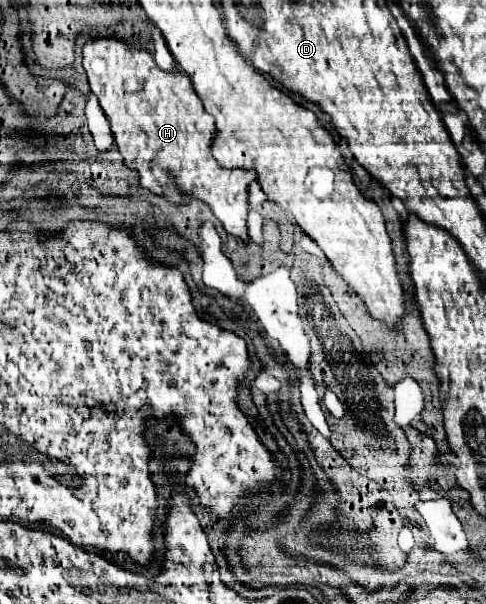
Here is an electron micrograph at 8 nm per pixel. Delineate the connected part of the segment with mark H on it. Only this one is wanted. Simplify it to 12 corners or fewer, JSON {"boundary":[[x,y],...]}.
{"boundary":[[116,36],[82,48],[140,184],[164,172],[248,242],[250,168],[210,154],[188,74]]}

